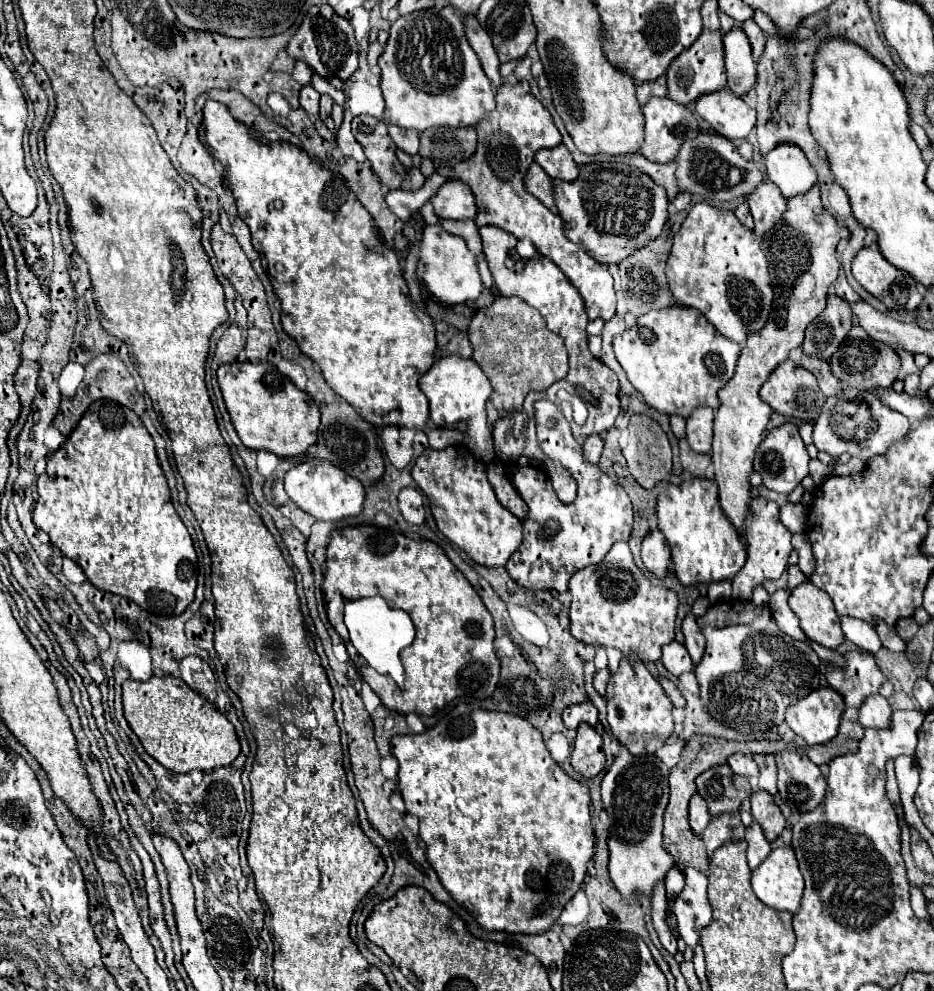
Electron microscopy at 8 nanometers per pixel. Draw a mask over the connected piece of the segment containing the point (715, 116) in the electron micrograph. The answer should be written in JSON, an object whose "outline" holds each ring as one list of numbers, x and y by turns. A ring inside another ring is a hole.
{"outline":[[728,89,702,95,696,101,696,111,716,133,730,141,744,139,756,125,756,109]]}

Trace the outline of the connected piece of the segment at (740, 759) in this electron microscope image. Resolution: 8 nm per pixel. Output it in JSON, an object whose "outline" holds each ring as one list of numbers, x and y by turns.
{"outline":[[736,753,736,755,730,755,728,757,728,765,732,767,734,773,738,775,744,775,748,779,752,777,758,777,758,767,754,763,754,759,750,755,742,755,742,753]]}

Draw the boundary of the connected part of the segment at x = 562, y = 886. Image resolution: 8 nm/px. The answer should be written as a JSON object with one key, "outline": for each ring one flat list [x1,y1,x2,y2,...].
{"outline":[[458,705,446,719,442,719,432,729,422,735,398,735,392,739,392,753,400,763,398,769,398,787,406,809,420,821,420,839,426,843,428,861,436,869,442,885,448,893,468,909,474,911,476,921,484,931,508,931,508,933,540,933,540,921,546,921,550,915,550,923,556,923,564,905,576,895,582,887,582,881,588,871,588,861,594,857,594,831,590,825,590,791,584,783,568,777,562,767,550,757,550,751,544,745,544,739,536,727,524,721,518,715,488,711,472,705]]}

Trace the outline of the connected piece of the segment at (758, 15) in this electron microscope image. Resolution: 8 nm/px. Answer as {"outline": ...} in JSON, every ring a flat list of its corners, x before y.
{"outline":[[760,10,754,11,753,19,756,21,758,26,769,35,778,35,781,33,772,23,769,17,767,17]]}

